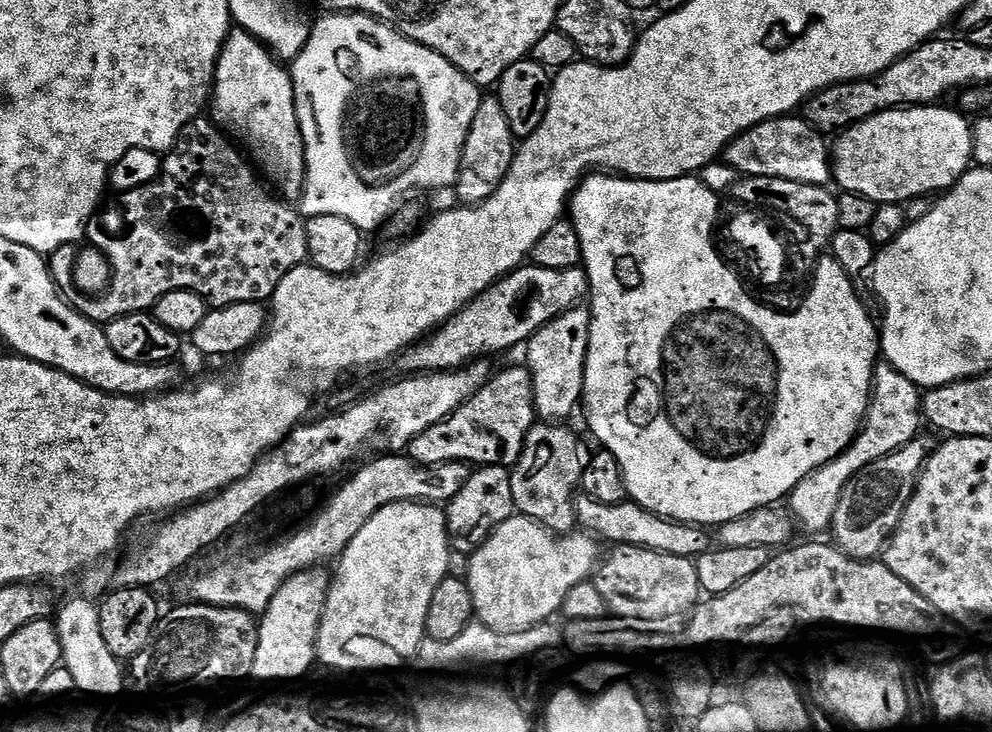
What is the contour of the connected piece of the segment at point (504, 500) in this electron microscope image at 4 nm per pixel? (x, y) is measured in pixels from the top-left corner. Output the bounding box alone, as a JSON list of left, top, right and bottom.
[446,466,516,550]

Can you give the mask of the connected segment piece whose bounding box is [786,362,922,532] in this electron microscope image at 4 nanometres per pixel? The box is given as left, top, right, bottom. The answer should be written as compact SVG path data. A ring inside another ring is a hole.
M886 362L877 363L876 373L872 376L872 399L868 402L868 414L864 417L864 427L852 439L852 444L838 458L826 462L816 472L811 472L798 486L794 486L792 495L786 504L792 507L792 516L808 532L824 532L832 528L834 510L838 508L838 498L842 490L858 470L886 458L894 450L906 446L921 435L922 392L906 374L902 374Z

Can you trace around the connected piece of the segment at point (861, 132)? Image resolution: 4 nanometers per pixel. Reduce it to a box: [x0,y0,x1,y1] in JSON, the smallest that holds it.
[831,106,974,206]

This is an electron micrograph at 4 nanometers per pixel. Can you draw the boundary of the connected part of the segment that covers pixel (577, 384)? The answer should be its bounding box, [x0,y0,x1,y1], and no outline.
[526,306,591,422]

